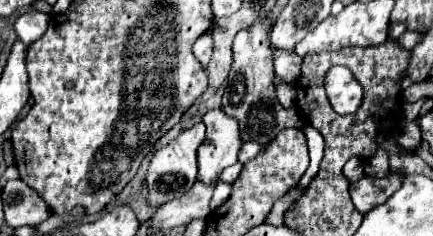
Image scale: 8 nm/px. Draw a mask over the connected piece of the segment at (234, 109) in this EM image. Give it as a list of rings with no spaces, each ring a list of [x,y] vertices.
[[[270,16],[254,22],[250,30],[242,30],[234,38],[234,62],[228,76],[228,86],[222,96],[222,110],[236,118],[242,140],[256,140],[260,144],[272,142],[284,128],[302,128],[306,122],[294,108],[286,110],[276,102],[274,94],[274,70],[272,70],[272,46],[268,40]]]

